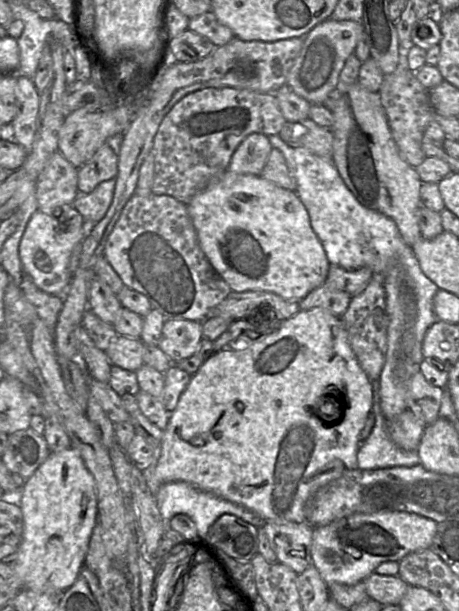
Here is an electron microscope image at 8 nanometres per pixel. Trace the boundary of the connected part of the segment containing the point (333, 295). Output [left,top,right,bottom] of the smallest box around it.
[299,284,351,317]

